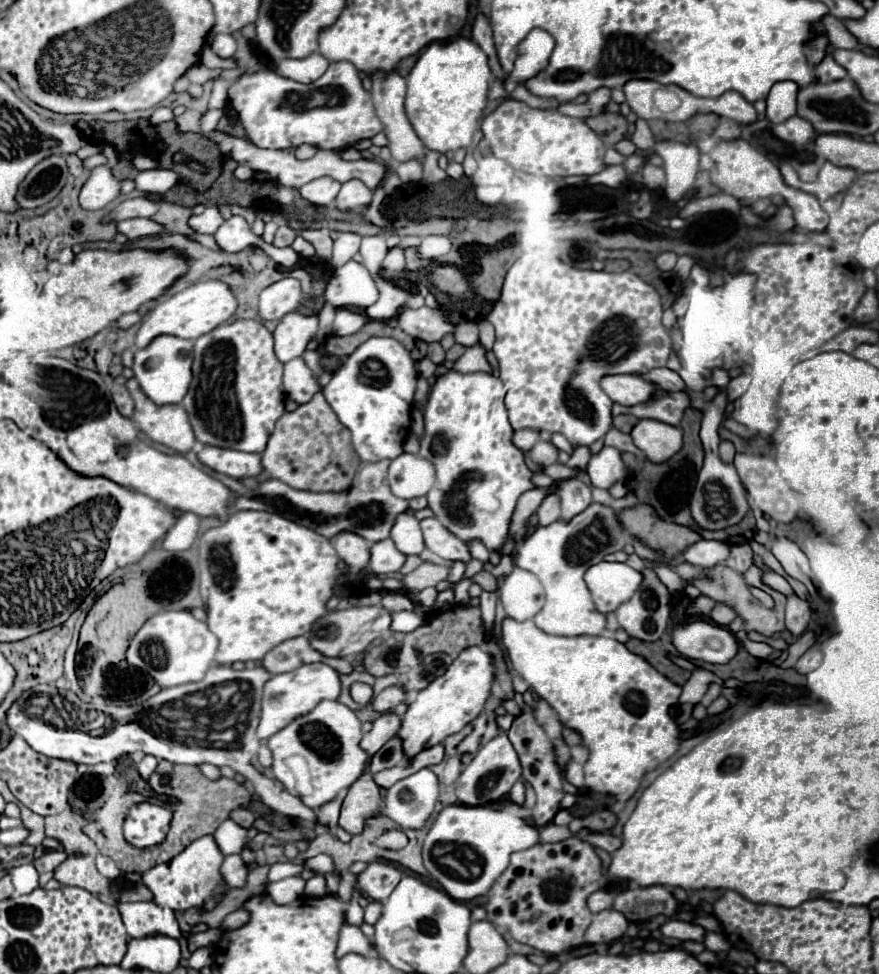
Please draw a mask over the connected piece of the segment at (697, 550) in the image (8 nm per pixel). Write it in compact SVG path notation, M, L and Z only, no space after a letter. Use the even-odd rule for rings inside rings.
M700 540L694 542L684 554L682 558L690 564L696 564L700 568L712 568L720 562L724 562L730 554L730 546L724 542L716 542L716 540Z

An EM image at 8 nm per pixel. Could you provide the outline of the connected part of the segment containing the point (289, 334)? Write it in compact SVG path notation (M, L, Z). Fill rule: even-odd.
M300 312L286 314L274 334L274 352L280 362L288 362L292 358L298 358L306 352L308 342L314 338L318 330L318 318L316 316L304 316Z

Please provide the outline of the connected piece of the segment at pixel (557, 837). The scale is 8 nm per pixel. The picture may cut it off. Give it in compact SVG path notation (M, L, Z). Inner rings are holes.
M546 824L544 828L540 828L540 840L542 842L562 842L562 840L566 840L570 836L572 836L572 832L568 830L568 826Z

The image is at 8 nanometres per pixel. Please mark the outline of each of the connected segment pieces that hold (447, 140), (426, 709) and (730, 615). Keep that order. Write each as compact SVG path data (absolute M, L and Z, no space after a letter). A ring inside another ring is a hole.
M470 38L432 42L424 48L408 74L406 116L428 150L446 154L472 144L472 136L488 102L490 80L488 56Z
M470 646L462 650L448 666L448 670L440 678L430 682L430 686L420 690L416 698L410 702L402 718L402 726L398 730L400 738L404 738L404 750L408 750L406 756L412 758L412 754L418 754L422 748L444 742L446 736L460 732L468 722L472 722L484 708L490 696L492 682L494 682L492 656L484 652L480 646Z
M716 602L716 606L712 608L712 612L710 612L708 618L710 618L712 622L720 624L720 626L728 626L728 624L736 618L736 612L734 612L730 606L726 606L726 604L722 604L722 602Z

